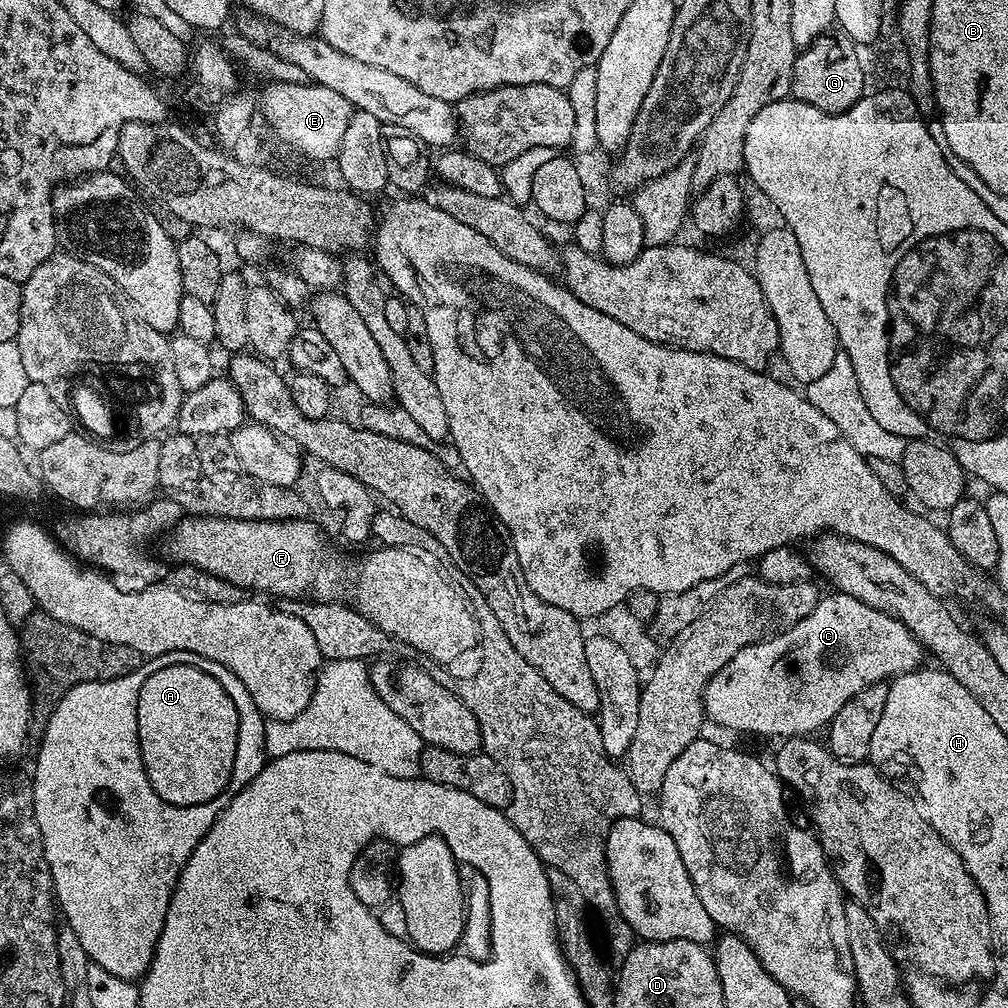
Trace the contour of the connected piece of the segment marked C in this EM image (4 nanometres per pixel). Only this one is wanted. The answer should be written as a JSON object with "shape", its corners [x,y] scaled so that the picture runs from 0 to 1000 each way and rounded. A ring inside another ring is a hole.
{"shape":[[[826,586],[824,590],[814,590],[812,601],[808,601],[808,605],[804,605],[804,609],[800,609],[800,613],[796,613],[796,617],[792,617],[787,623],[782,623],[778,627],[770,628],[769,631],[763,631],[760,635],[753,635],[750,639],[732,645],[732,649],[728,649],[726,656],[716,661],[716,665],[712,665],[712,669],[704,673],[698,686],[698,709],[705,717],[707,714],[708,717],[715,718],[718,722],[727,722],[730,726],[747,726],[750,730],[798,732],[803,728],[810,728],[806,726],[812,725],[813,721],[814,725],[824,718],[827,708],[831,708],[831,704],[835,704],[835,700],[839,700],[839,696],[843,696],[843,692],[847,692],[847,688],[851,688],[859,681],[894,671],[896,667],[908,667],[914,662],[914,639],[907,633],[907,629],[903,629],[901,622],[890,611],[884,611],[875,605],[867,605],[867,601],[859,601],[859,597],[851,597],[851,593],[843,593],[838,587]]]}

